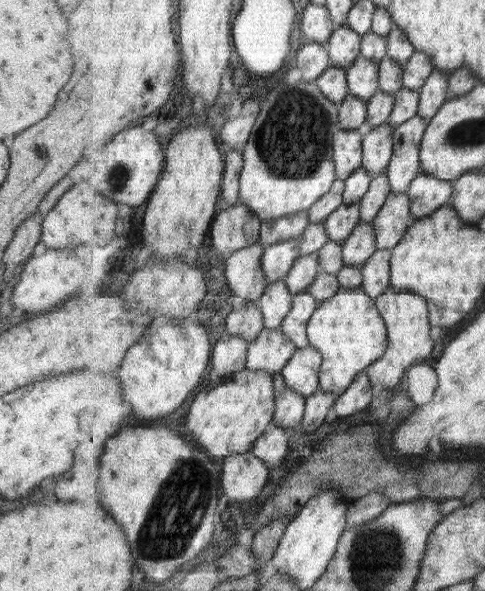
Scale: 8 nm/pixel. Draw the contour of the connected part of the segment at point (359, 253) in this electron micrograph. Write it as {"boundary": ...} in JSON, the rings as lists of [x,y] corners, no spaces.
{"boundary":[[[362,220],[353,235],[346,240],[344,250],[347,264],[365,266],[380,250],[375,223]]]}

